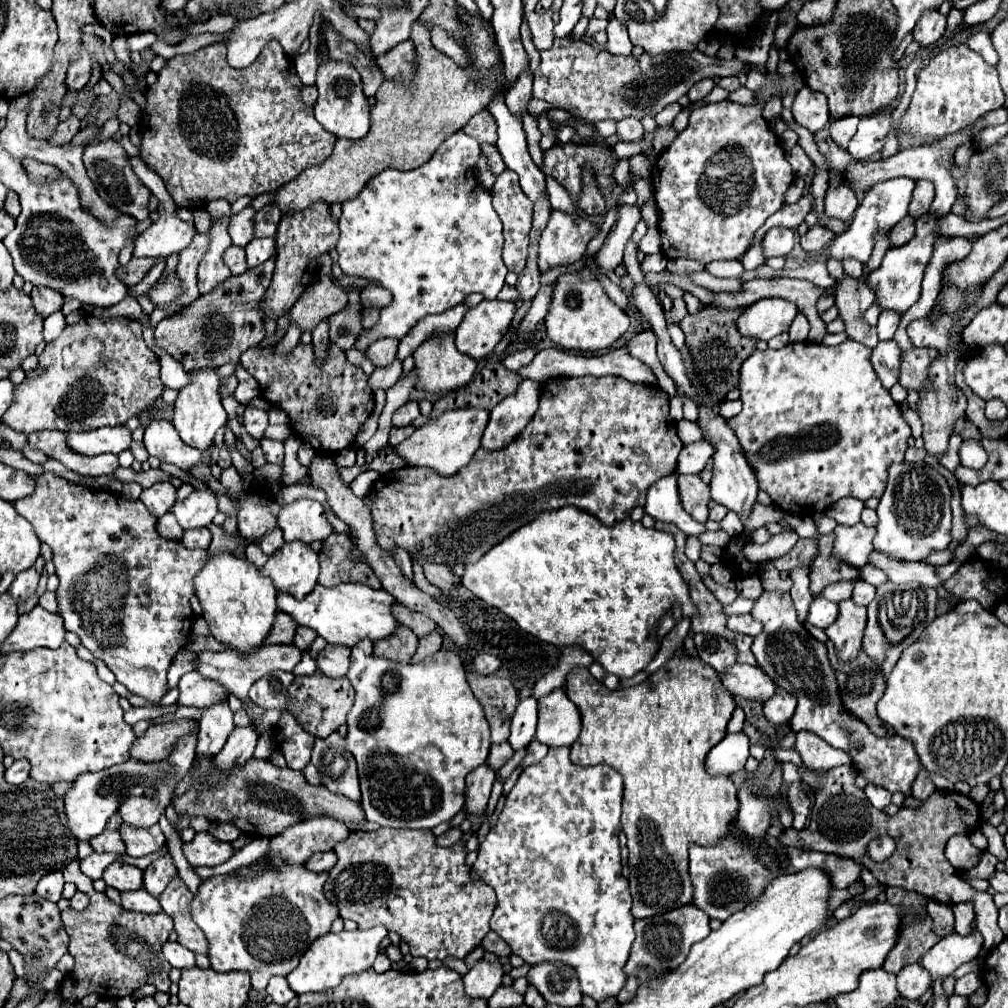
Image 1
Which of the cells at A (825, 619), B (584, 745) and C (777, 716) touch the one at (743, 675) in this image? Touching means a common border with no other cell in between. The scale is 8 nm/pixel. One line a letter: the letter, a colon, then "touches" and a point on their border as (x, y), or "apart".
A: apart
B: touches (724, 688)
C: touches (771, 696)

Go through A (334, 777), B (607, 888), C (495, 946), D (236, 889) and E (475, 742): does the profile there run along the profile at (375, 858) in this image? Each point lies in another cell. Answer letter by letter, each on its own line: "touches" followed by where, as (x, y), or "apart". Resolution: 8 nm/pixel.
A: apart
B: touches (488, 886)
C: touches (483, 936)
D: touches (324, 893)
E: touches (406, 827)

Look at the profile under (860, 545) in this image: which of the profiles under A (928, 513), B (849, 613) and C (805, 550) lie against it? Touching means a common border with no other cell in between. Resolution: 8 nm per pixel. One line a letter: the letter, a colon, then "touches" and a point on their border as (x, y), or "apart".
A: touches (872, 538)
B: apart
C: apart

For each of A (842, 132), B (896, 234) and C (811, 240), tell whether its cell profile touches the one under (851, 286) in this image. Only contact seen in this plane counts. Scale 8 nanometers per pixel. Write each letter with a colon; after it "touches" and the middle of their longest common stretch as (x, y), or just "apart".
A: apart
B: apart
C: apart

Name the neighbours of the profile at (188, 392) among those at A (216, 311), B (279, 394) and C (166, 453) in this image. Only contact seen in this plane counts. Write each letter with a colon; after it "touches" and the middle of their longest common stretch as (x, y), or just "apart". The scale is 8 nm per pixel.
A: touches (203, 369)
B: apart
C: touches (182, 440)

